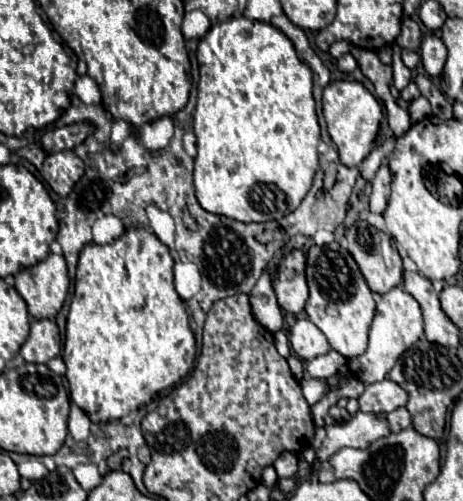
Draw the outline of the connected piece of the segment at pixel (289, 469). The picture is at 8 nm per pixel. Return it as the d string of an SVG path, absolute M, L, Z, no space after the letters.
M289 452L287 454L281 454L273 466L275 466L279 478L293 476L297 472L297 456L295 454L289 454Z

